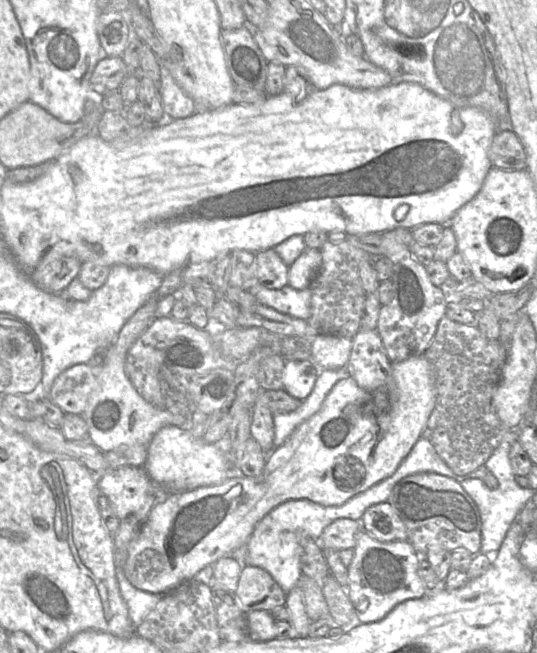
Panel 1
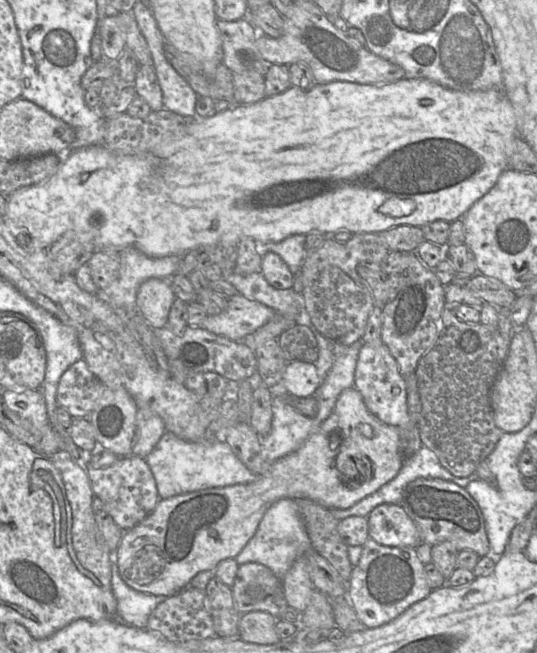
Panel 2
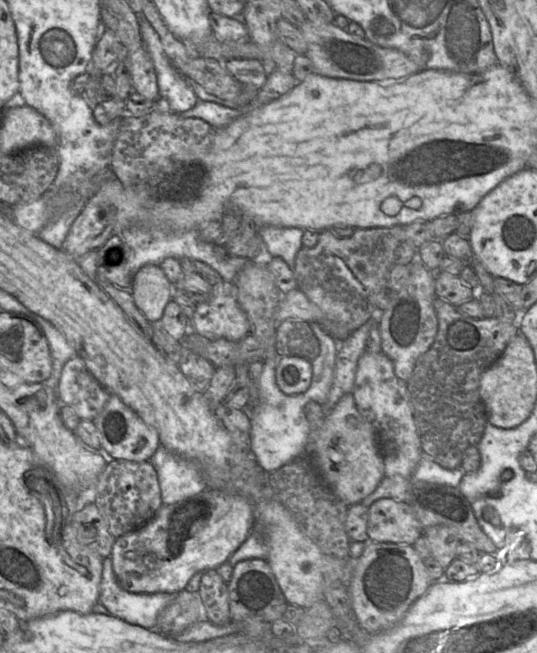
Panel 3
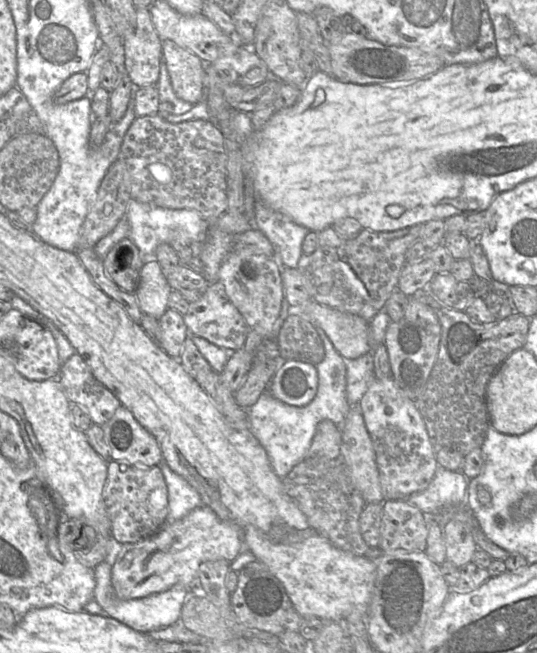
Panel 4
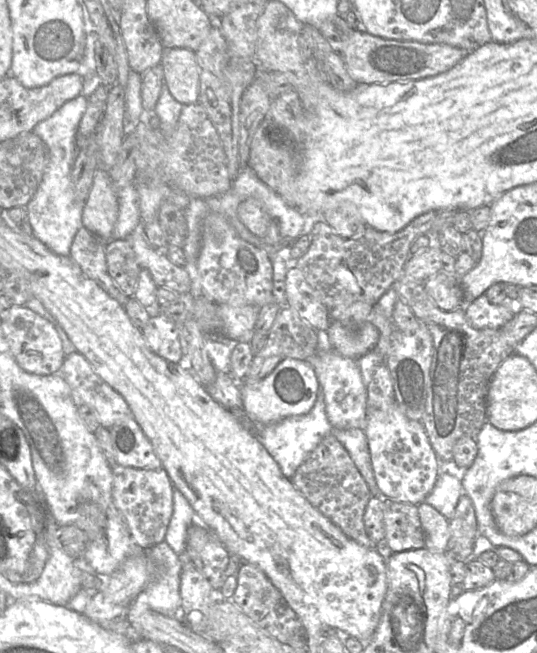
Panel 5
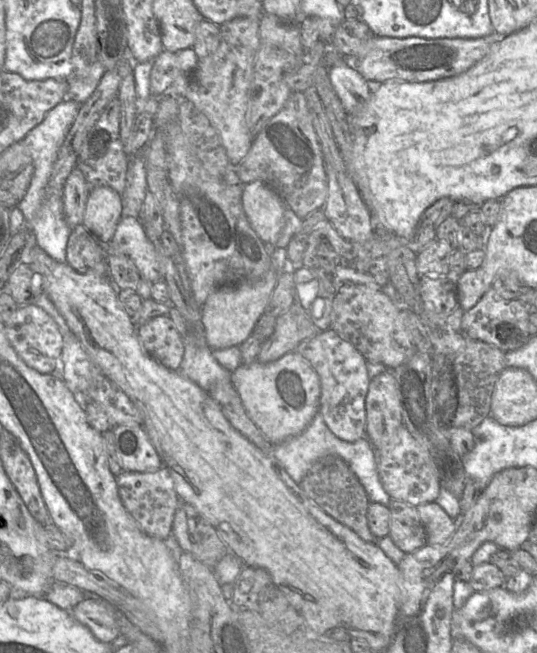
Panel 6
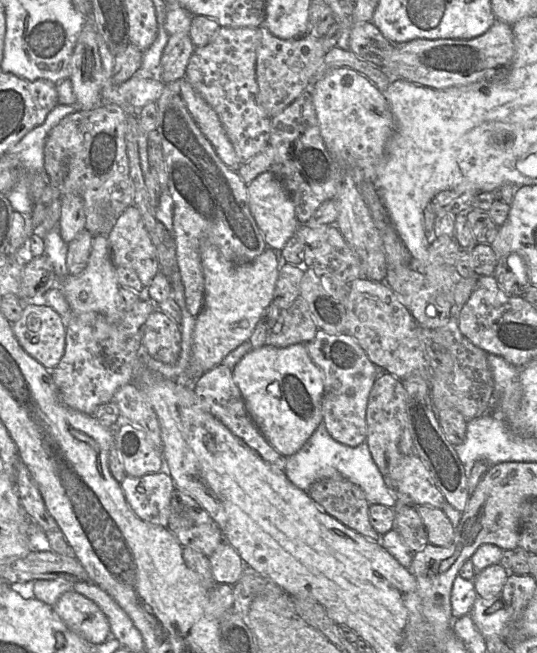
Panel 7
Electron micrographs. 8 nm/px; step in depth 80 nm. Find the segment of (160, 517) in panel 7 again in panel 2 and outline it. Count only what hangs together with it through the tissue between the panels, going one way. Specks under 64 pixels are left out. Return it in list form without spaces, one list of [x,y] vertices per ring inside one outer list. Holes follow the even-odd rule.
[[[140,456],[120,457],[114,464],[104,468],[87,468],[94,496],[105,505],[116,524],[124,531],[131,529],[143,521],[156,507],[160,500],[154,475],[146,462]]]

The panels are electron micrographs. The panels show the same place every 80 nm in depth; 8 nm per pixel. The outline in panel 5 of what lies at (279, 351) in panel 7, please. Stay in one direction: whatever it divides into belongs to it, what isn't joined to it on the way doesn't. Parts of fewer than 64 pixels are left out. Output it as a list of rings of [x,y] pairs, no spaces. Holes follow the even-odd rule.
[[[283,358],[270,374],[255,383],[240,383],[243,409],[254,424],[267,425],[308,413],[317,398],[319,382],[308,360]]]

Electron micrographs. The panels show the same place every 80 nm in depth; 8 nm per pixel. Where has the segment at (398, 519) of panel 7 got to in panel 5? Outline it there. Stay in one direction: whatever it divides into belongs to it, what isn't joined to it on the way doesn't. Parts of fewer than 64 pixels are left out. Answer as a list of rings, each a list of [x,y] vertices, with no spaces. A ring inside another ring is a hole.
[[[383,499],[384,540],[393,554],[425,547],[417,505]]]

